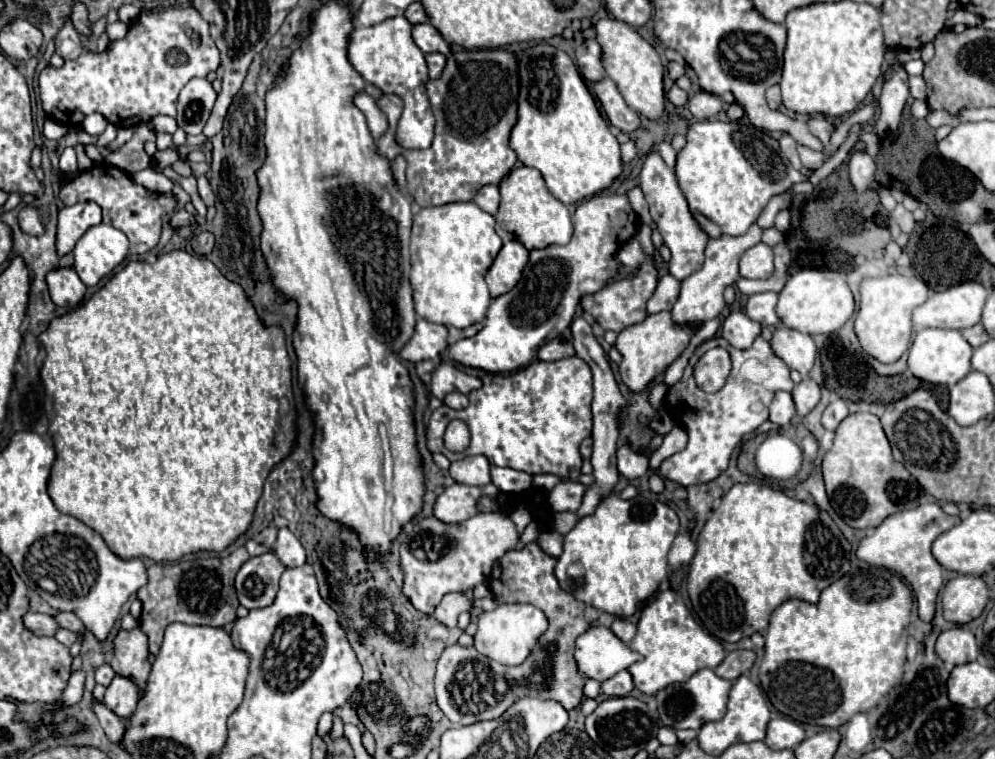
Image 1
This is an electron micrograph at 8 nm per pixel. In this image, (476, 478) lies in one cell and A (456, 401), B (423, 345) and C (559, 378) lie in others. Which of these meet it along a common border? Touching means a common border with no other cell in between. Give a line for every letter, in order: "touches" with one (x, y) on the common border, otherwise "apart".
A: apart
B: apart
C: touches (474, 455)

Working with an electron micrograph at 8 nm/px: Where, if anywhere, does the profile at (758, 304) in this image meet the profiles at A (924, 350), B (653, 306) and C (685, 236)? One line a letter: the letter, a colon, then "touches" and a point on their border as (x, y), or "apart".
A: apart
B: apart
C: apart

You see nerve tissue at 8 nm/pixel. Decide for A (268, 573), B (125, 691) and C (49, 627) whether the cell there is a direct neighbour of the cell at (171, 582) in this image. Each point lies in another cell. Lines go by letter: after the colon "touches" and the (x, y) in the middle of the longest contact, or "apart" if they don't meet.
A: touches (234, 581)
B: apart
C: apart

